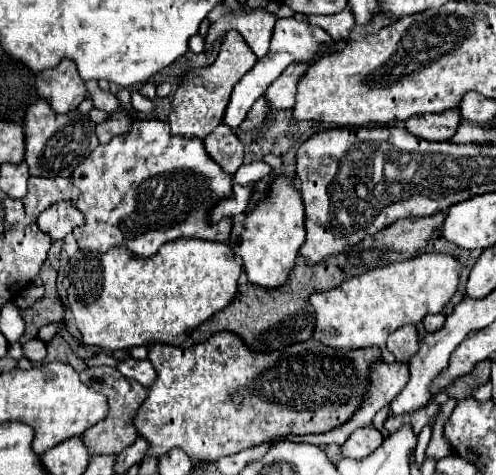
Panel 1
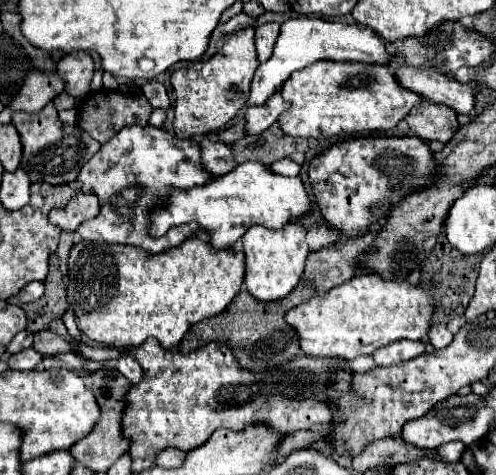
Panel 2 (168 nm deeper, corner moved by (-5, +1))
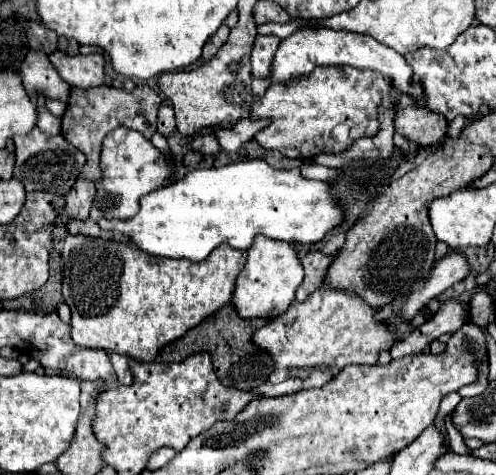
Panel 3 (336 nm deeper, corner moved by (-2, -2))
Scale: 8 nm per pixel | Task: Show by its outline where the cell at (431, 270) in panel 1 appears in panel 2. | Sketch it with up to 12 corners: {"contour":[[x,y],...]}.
{"contour":[[358,274],[286,314],[314,358],[430,330],[432,288]]}

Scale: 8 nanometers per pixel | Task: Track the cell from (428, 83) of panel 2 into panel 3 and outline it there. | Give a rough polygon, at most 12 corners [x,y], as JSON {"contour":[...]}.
{"contour":[[301,27],[279,43],[271,83],[349,65],[421,99],[403,55],[373,37]]}

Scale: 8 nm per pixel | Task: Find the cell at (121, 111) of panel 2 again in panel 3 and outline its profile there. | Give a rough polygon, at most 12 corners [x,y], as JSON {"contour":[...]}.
{"contour":[[99,85],[71,89],[61,135],[87,155],[99,181],[107,133],[125,125],[157,131],[161,97]]}

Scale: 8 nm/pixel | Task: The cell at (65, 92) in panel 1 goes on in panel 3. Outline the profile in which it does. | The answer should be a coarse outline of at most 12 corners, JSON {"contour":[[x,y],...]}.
{"contour":[[49,55],[61,79],[89,89],[103,83],[101,55]]}

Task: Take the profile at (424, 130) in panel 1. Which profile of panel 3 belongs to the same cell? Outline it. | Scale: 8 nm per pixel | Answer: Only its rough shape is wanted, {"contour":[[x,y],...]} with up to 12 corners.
{"contour":[[405,97],[395,131],[421,147],[437,147],[447,123],[441,113]]}

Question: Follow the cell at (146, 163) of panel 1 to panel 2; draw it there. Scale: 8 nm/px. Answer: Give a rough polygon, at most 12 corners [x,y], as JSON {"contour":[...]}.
{"contour":[[124,126],[78,174],[100,214],[84,240],[152,254],[196,234],[148,236],[172,188],[212,176],[200,148],[164,128]]}

